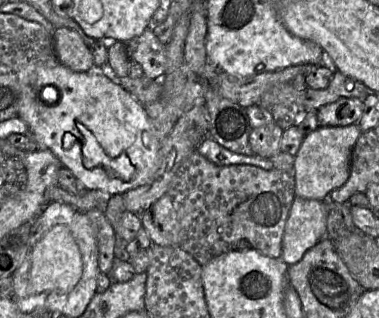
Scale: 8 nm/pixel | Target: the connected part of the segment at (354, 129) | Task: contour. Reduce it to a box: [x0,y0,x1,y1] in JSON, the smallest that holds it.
[293,124,362,201]

